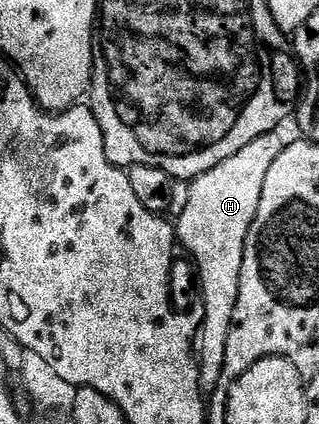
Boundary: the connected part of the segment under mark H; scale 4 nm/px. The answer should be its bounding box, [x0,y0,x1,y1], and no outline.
[175,132,285,389]

